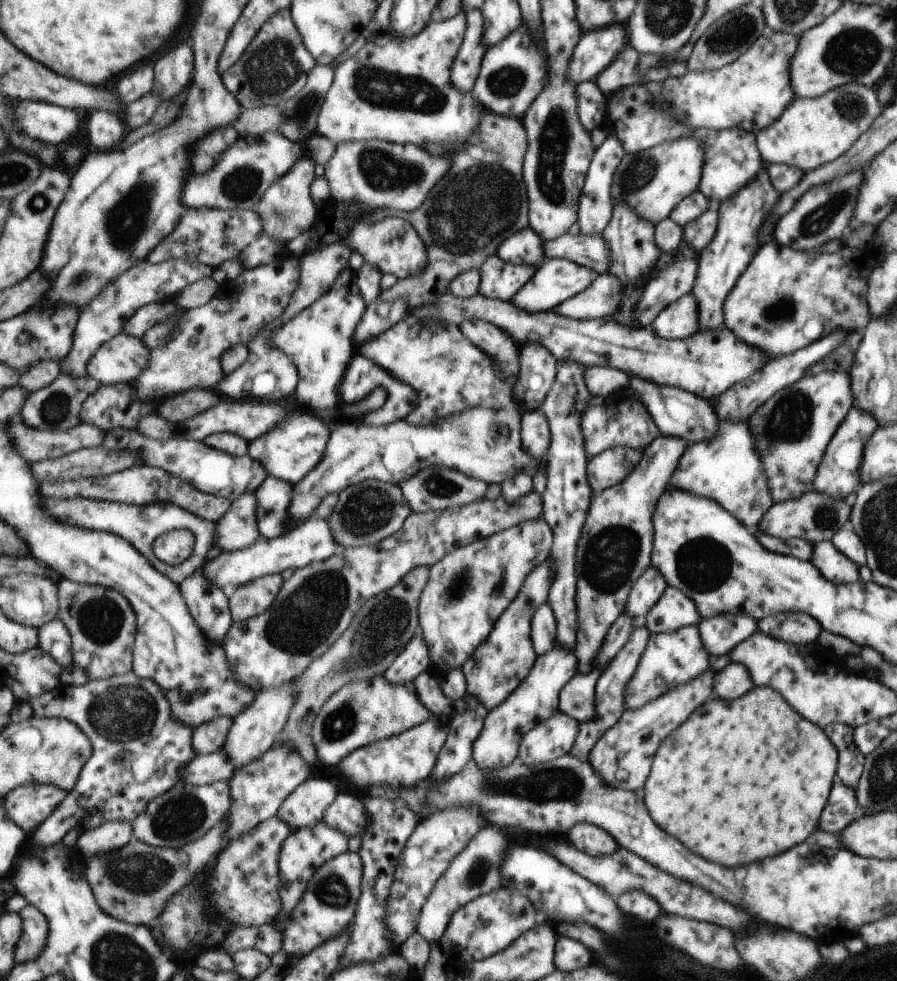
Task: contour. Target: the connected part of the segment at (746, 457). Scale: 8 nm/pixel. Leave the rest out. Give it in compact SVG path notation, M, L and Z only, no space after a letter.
M754 417L745 421L718 420L718 429L712 439L687 446L667 486L669 489L715 501L755 532L760 518L771 508L773 502L751 432L753 425Z

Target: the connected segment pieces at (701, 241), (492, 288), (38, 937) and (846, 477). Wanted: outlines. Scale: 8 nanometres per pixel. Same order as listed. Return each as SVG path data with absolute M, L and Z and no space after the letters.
M714 206L700 214L695 220L682 226L682 240L685 246L697 252L707 248L712 242L719 225L719 212Z
M496 254L479 268L479 294L488 299L508 301L535 273L535 267L506 263Z
M28 904L20 911L24 918L24 934L16 950L16 962L26 963L41 956L48 945L50 922L35 905Z
M856 408L849 409L843 424L837 428L835 436L827 443L826 450L823 451L823 456L815 471L812 490L818 493L825 493L837 500L853 497L855 486L860 486L858 470L862 461L862 452L876 428L877 423L874 421L874 418L870 417L866 412Z

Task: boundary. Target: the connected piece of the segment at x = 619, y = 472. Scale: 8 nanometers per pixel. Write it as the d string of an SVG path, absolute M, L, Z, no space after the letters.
M629 447L623 448L623 466L621 466L619 448L603 450L601 454L588 458L586 478L589 478L588 485L593 486L593 494L598 494L599 490L605 490L613 484L619 484L634 469L641 456L643 456L643 448L633 452Z

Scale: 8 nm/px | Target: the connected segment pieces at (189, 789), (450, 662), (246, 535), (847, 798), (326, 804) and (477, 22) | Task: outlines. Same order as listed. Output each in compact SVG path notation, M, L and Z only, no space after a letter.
M181 780L169 792L151 802L148 809L132 822L134 836L154 847L184 847L204 837L227 818L228 812L232 809L232 802L232 786L229 781L189 786Z
M541 516L527 519L515 526L457 547L428 568L425 594L421 595L421 630L417 636L424 640L431 659L430 671L437 680L452 669L459 669L485 640L497 617L507 608L533 568L550 556L553 530Z
M253 492L232 501L232 508L217 522L216 544L221 553L248 549L263 538L257 518L257 497Z
M835 778L833 788L829 791L829 798L821 810L821 826L817 829L838 833L857 816L857 813L854 789Z
M313 776L307 779L301 786L298 786L293 793L288 796L288 800L281 805L277 817L283 819L293 831L299 829L312 829L324 820L328 808L336 801L342 788L337 788L335 780L323 778L323 776Z
M480 9L468 10L464 13L464 19L464 38L449 69L448 81L456 91L467 93L475 84L480 72L480 60L485 54L484 45L480 42L483 34L483 12Z

